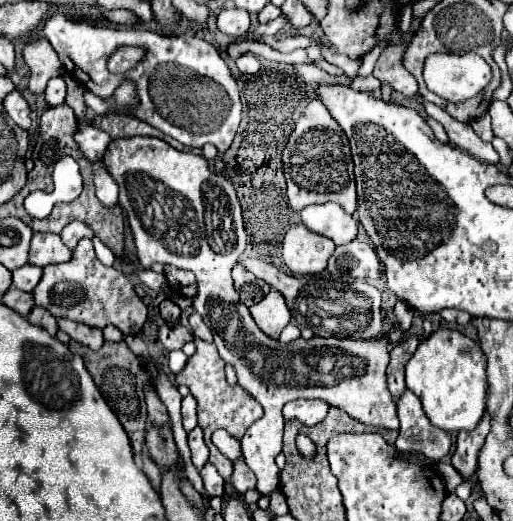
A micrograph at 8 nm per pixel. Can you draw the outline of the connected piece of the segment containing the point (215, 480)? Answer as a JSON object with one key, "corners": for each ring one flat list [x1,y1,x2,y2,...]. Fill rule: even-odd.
{"corners":[[206,463,206,465,202,467,200,475,202,475,202,479,204,479,204,489,206,489,206,493,208,493,210,497,224,493,224,479,218,475,218,471,216,471,216,467,214,467,212,463]]}

